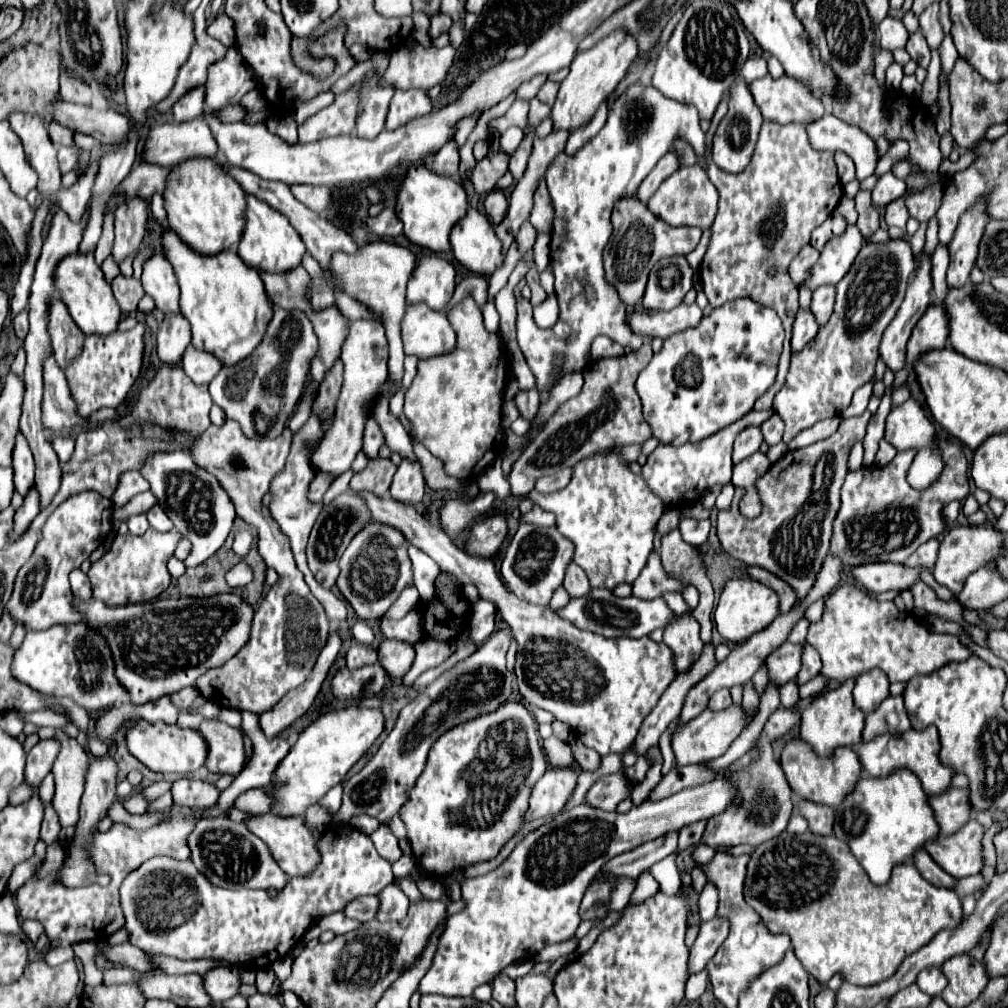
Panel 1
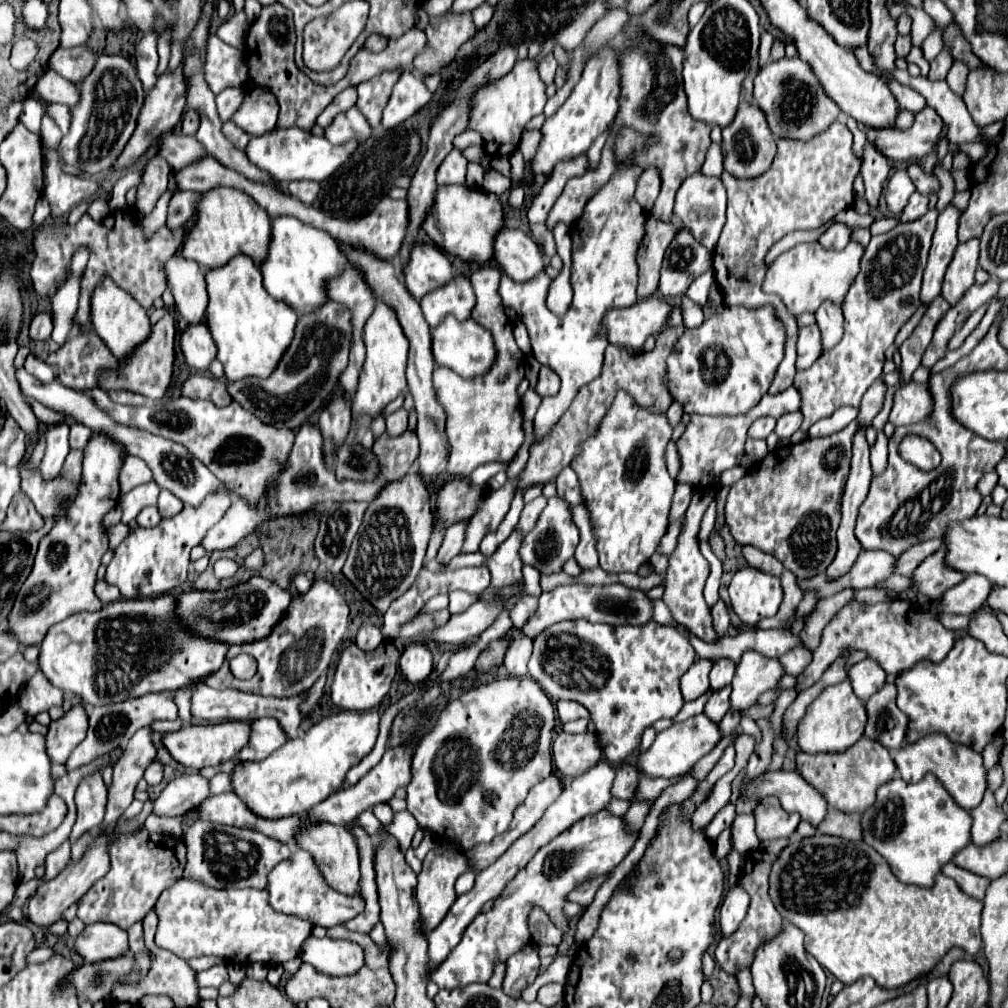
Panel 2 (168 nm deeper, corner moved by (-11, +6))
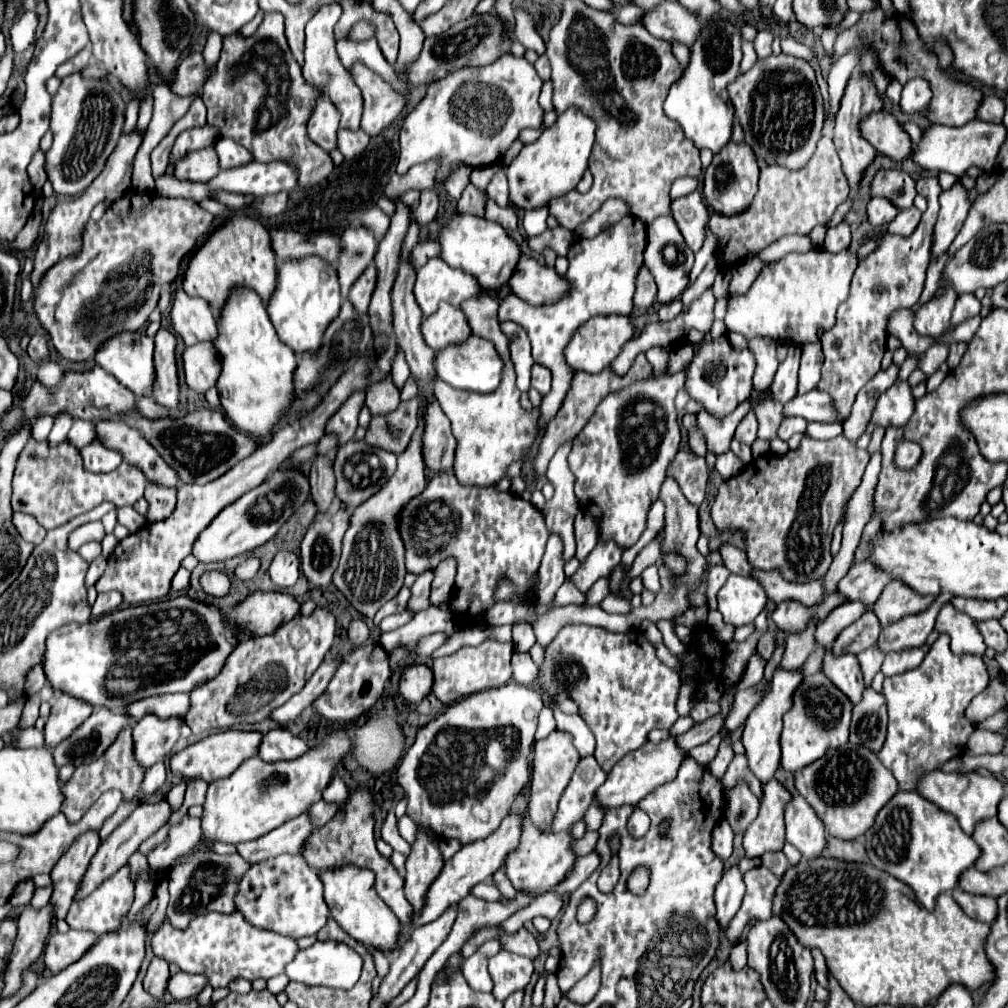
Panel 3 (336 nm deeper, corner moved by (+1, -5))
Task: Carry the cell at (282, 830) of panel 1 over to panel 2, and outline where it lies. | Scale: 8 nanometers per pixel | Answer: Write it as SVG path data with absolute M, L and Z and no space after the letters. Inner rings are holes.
M318 825L318 829L312 829L306 833L306 837L298 837L296 845L312 853L332 889L348 897L360 895L360 853L354 835L348 829L338 829L336 825Z

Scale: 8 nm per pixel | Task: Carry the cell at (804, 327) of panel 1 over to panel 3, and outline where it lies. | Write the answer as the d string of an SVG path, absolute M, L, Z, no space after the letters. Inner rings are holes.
M792 344L788 348L788 356L784 362L780 362L776 378L770 386L774 398L782 404L786 404L798 390L798 368L800 368L800 346Z

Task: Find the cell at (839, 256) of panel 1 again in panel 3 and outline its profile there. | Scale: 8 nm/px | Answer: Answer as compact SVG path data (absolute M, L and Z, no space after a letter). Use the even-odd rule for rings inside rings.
M814 248L806 254L786 254L762 268L746 296L730 296L724 324L728 330L740 332L748 340L754 336L792 344L820 340L822 332L834 324L836 308L848 298L856 264L858 258L850 250L828 254Z

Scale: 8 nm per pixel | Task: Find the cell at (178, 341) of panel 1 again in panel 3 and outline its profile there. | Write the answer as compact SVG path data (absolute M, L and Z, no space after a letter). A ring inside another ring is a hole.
M210 342L186 346L182 352L182 360L188 388L198 394L204 394L216 384L216 378L220 374L220 360Z

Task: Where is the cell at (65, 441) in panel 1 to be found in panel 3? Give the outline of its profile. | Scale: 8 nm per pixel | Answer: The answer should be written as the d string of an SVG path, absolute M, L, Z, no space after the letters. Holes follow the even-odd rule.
M76 420L74 426L68 432L68 440L70 444L74 444L74 448L82 450L86 444L90 444L96 438L96 428L92 422L84 422L84 420Z

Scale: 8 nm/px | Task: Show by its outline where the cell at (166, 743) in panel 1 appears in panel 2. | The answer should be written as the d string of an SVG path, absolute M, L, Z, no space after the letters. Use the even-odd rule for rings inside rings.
M226 721L226 723L216 723L216 725L186 725L174 733L164 735L162 741L178 763L200 769L206 765L220 765L224 761L234 759L240 753L240 749L248 743L250 729L252 727L248 721Z

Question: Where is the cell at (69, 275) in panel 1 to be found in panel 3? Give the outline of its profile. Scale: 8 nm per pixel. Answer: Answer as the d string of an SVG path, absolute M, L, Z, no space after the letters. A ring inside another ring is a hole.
M120 332L118 336L112 336L102 348L98 348L94 360L98 366L102 366L108 374L112 374L120 384L130 388L134 394L148 394L154 384L154 340L148 338L142 332Z

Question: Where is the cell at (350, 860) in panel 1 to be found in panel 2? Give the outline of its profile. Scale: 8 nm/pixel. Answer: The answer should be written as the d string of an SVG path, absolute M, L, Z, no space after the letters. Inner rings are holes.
M180 879L176 885L166 889L162 897L156 903L156 913L158 913L158 931L156 931L156 945L170 949L174 955L180 959L190 959L190 957L220 957L236 963L264 963L264 965L280 965L286 963L294 957L298 957L300 947L306 937L310 937L312 925L290 915L276 913L270 909L270 903L266 901L266 891L258 889L210 889L206 885L198 885L194 881Z

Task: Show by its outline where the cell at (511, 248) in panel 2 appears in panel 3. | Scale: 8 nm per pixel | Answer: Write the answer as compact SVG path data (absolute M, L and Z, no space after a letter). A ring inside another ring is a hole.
M520 256L514 274L508 280L508 288L528 304L548 304L566 294L568 282L556 274L554 268L546 268L534 258Z

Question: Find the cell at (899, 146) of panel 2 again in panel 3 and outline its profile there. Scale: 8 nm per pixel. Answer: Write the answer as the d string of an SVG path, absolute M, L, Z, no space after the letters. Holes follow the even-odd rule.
M974 120L960 128L930 124L922 130L922 140L914 144L910 158L926 170L936 170L936 172L944 170L956 176L962 176L970 166L992 170L1004 138L1006 138L1006 128L1002 124L992 124L982 120Z

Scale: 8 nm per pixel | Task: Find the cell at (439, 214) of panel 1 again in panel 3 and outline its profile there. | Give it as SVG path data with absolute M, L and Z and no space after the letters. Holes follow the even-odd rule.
M454 214L448 224L438 230L436 240L440 244L440 260L450 264L452 268L462 268L464 272L470 272L470 276L474 276L484 290L494 290L506 284L520 258L518 244L504 232L502 226L478 216Z

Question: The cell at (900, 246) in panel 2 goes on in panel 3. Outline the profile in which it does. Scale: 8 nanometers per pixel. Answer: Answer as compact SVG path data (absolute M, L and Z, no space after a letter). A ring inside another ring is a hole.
M928 176L916 182L916 190L928 200L928 210L922 214L918 228L908 238L894 236L888 232L882 234L876 250L858 262L858 268L852 278L850 296L838 308L836 324L820 338L824 350L824 366L816 390L830 394L840 420L846 420L846 416L850 416L850 408L858 390L880 370L880 362L886 352L890 316L896 310L914 306L924 288L926 268L930 264L932 228L940 208L938 196L942 188L934 176Z

